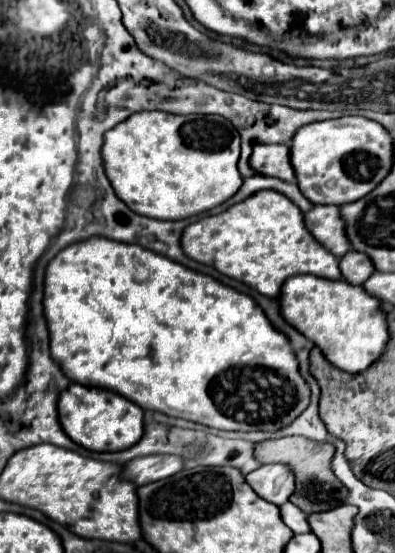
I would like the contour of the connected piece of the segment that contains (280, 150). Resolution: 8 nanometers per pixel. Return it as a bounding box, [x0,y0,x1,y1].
[250,145,296,183]

